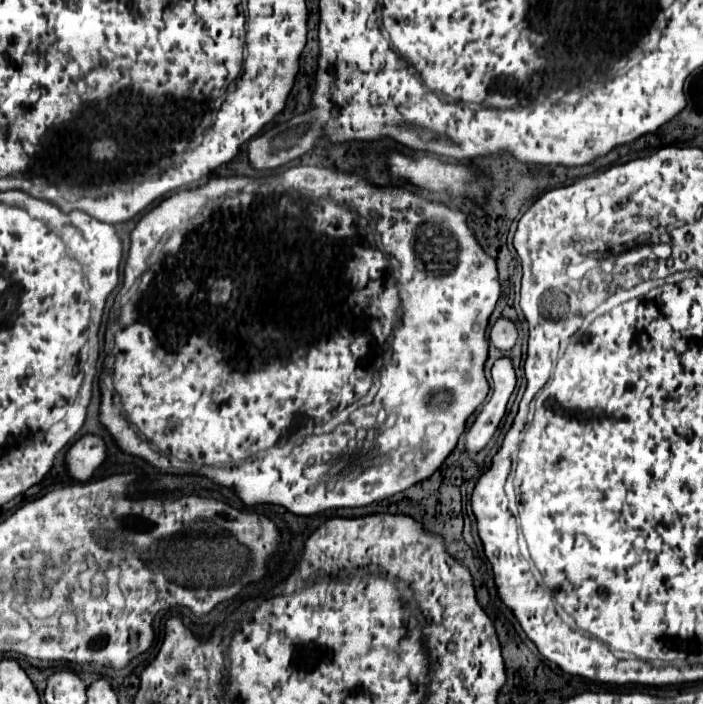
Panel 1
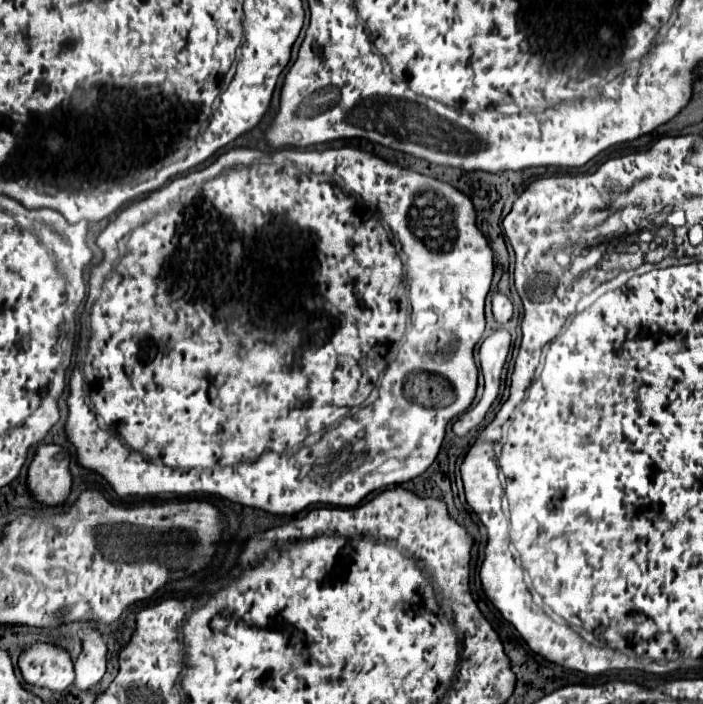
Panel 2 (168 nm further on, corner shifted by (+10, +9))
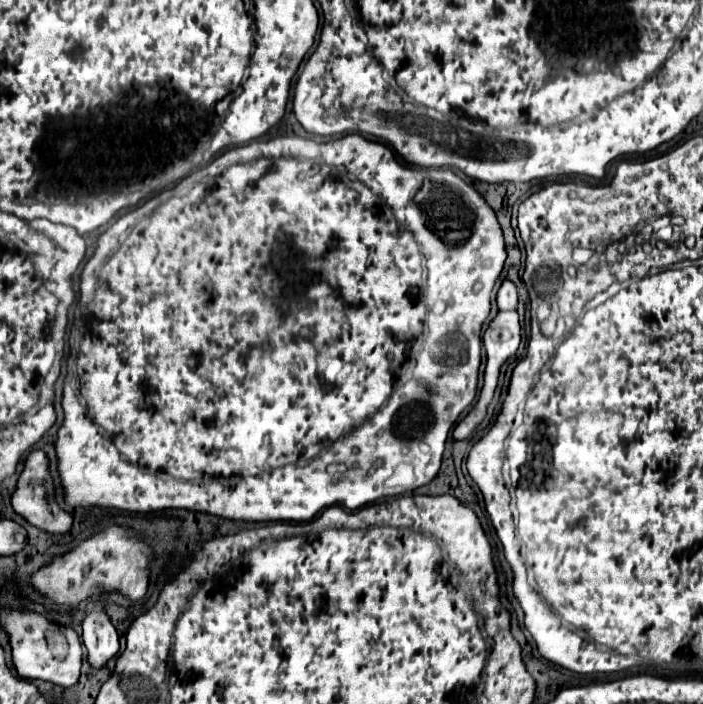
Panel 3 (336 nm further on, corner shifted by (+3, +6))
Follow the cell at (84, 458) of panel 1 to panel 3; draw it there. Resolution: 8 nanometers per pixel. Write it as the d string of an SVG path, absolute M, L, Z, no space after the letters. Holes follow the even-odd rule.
M33 450L27 460L25 460L25 468L19 476L19 482L17 482L17 490L11 498L11 504L13 504L13 510L17 514L21 514L25 520L29 520L33 526L45 530L45 532L51 532L51 534L65 534L71 524L73 524L73 516L65 510L59 508L55 496L49 494L49 488L47 488L47 482L51 480L51 474L49 474L49 458L43 450Z

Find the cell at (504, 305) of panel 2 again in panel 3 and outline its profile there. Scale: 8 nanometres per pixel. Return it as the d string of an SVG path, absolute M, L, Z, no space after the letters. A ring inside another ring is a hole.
M505 280L497 292L499 310L517 310L517 288L513 282Z

